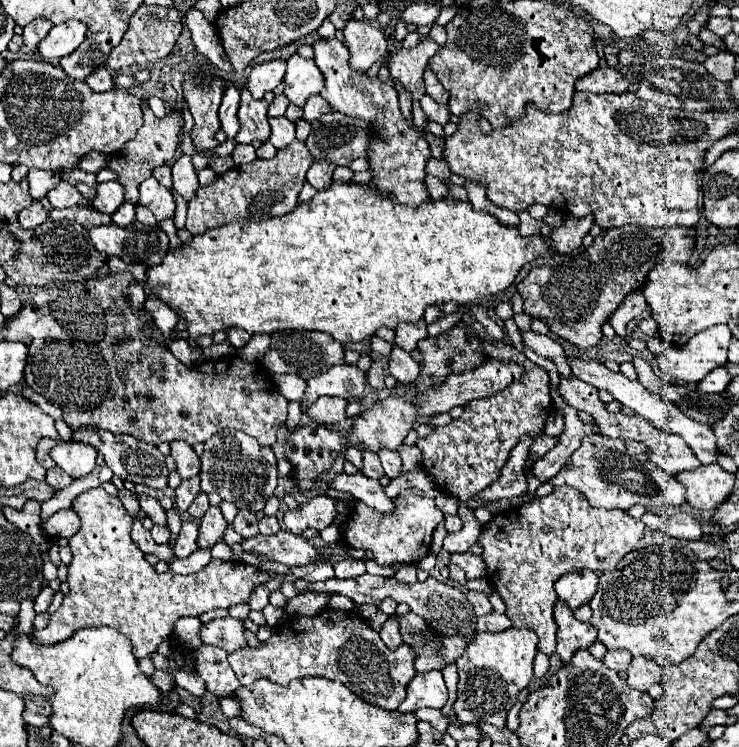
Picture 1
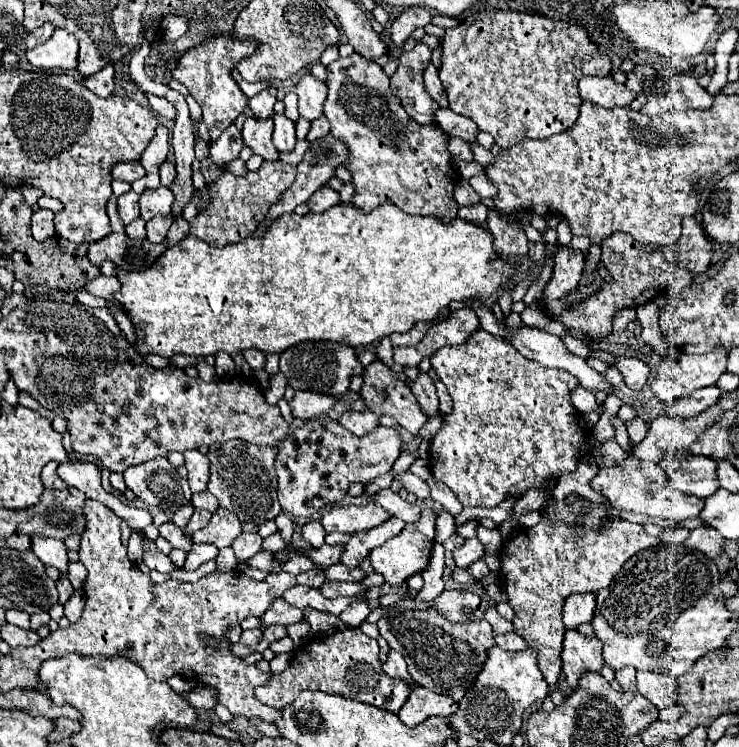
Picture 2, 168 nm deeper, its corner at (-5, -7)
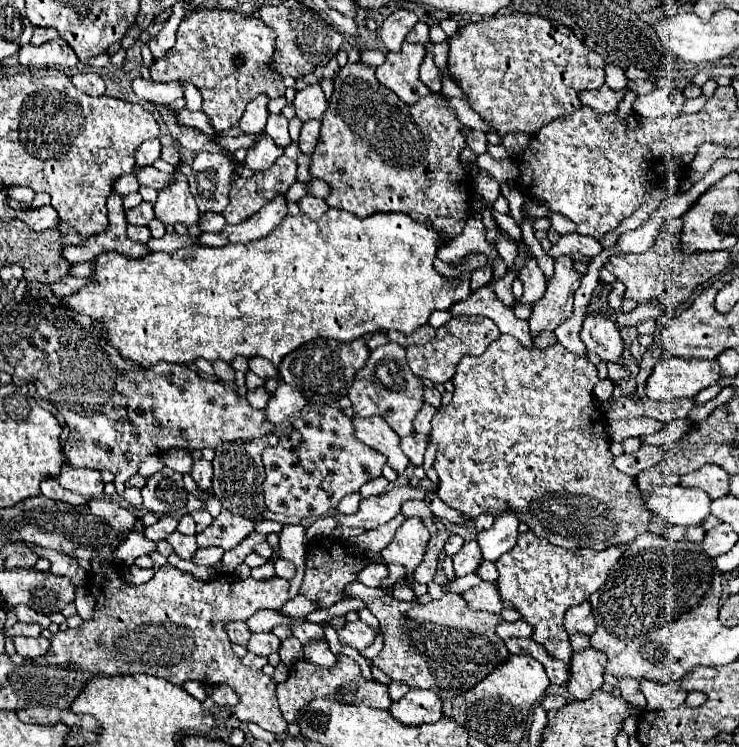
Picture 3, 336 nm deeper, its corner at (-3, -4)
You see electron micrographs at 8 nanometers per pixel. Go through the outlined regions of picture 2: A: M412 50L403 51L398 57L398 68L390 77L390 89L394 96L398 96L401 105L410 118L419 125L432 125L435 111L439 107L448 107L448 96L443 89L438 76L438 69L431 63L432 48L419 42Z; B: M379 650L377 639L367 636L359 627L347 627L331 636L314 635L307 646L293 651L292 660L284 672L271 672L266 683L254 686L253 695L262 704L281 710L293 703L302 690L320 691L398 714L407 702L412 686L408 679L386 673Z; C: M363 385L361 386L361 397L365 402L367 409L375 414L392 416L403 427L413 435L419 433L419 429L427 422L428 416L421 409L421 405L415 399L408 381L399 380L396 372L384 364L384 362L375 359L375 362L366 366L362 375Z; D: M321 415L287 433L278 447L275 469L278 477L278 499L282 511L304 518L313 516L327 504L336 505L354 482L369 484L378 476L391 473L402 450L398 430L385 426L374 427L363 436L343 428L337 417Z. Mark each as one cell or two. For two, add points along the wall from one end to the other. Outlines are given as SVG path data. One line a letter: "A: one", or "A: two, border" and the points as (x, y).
A: two, border (430, 63), (423, 70), (423, 87), (439, 106)
B: one
C: one
D: one

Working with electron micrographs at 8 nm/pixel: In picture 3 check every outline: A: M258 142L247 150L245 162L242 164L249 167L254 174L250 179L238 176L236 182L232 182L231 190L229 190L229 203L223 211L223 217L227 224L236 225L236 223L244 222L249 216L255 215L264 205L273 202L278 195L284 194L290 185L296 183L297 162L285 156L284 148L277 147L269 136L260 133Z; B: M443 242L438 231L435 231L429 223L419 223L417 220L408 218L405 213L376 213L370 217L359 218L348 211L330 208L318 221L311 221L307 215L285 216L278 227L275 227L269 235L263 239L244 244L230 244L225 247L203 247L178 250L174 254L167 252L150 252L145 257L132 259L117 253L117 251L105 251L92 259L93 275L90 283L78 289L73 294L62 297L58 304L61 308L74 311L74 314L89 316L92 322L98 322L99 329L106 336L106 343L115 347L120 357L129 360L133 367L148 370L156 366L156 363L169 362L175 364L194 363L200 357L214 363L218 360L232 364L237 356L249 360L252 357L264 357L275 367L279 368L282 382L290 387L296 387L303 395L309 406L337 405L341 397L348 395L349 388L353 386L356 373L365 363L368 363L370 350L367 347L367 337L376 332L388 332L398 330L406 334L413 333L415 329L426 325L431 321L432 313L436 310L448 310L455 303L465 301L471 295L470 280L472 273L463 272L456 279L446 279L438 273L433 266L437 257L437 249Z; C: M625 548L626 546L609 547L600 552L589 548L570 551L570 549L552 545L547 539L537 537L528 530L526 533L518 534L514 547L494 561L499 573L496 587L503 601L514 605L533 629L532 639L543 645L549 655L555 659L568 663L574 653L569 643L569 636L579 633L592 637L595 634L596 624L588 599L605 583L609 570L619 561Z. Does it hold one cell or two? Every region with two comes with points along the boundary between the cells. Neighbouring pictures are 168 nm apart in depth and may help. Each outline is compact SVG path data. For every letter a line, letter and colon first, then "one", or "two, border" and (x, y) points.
A: two, border (284, 154), (279, 156), (268, 168), (254, 173)
B: two, border (366, 337), (347, 341), (325, 337), (308, 340), (291, 350), (280, 361), (278, 367)
C: two, border (587, 601), (585, 600), (571, 606), (564, 613), (564, 630), (569, 635)

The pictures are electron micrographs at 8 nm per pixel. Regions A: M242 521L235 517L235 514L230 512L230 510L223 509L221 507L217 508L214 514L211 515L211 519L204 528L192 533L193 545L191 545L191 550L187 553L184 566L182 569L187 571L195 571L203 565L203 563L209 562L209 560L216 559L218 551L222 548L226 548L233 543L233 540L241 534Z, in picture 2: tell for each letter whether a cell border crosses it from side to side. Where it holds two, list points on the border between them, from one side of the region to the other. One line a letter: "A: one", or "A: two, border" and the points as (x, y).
A: two, border (193, 543), (211, 543), (218, 550)

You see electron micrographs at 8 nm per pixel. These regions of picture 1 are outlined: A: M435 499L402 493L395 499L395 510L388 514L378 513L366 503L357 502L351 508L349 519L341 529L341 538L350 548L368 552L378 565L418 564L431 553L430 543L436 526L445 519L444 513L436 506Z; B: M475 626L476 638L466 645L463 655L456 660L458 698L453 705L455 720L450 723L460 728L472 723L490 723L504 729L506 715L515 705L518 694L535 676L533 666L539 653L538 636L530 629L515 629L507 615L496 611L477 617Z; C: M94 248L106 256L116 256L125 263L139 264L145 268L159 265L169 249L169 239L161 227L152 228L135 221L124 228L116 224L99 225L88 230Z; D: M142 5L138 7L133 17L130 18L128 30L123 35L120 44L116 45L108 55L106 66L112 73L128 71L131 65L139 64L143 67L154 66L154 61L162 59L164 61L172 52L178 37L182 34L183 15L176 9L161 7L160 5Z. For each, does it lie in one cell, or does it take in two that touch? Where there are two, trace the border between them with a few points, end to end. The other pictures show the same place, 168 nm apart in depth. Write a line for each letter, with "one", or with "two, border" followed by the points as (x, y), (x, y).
A: one
B: two, border (512, 626), (497, 632), (477, 632)
C: one
D: one

